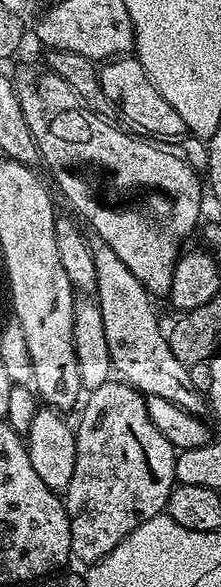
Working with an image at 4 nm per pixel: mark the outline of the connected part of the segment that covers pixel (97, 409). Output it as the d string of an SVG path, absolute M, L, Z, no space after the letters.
M107 381L104 385L93 388L85 396L84 402L81 404L80 412L82 411L82 416L79 417L78 423L76 422L74 433L74 440L76 441L76 469L72 469L72 481L68 481L68 489L64 493L64 502L68 513L68 525L70 526L71 556L75 560L78 558L80 562L86 563L85 565L99 563L104 556L112 553L112 549L116 549L116 545L120 545L120 541L124 541L124 537L128 537L128 533L132 533L132 529L144 525L144 521L148 521L152 517L163 514L168 497L176 486L174 477L176 473L176 448L170 444L168 437L164 437L164 433L160 433L160 429L156 429L156 425L146 408L146 401L147 396L143 395L135 387L130 386L129 383L125 381Z

